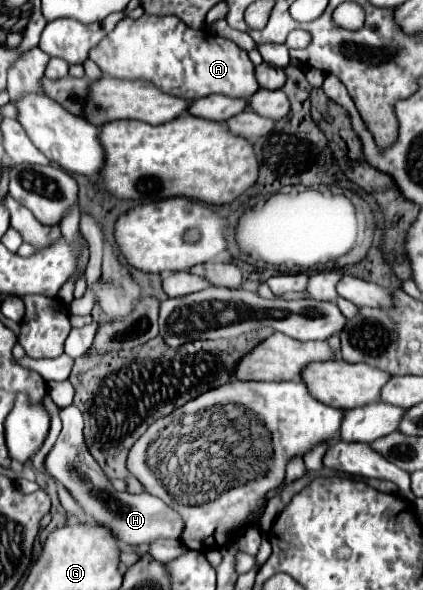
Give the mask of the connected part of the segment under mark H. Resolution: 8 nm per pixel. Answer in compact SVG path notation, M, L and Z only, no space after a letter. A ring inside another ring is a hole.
M69 405L59 411L59 417L61 417L63 429L45 459L45 467L53 477L59 479L59 483L63 483L71 491L71 495L85 509L85 513L89 513L93 521L99 521L105 527L109 527L115 533L117 541L125 545L139 547L143 543L149 545L157 539L179 539L183 521L175 509L169 509L169 505L165 505L161 499L149 493L141 493L141 495L117 493L111 487L109 479L103 475L101 467L97 465L97 461L91 457L91 453L85 447L81 411L75 405Z

